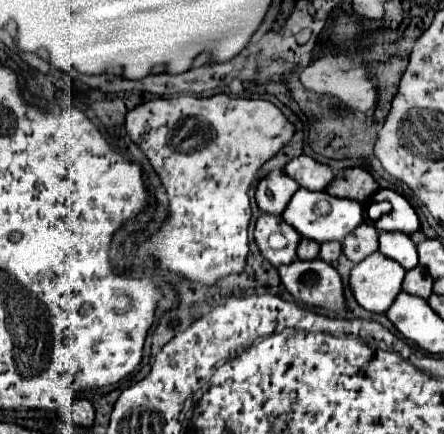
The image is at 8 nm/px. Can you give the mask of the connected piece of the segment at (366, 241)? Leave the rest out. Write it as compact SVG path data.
M359 224L357 232L343 240L343 254L353 264L359 264L361 260L377 252L377 240L379 240L377 228L373 228L371 224Z

